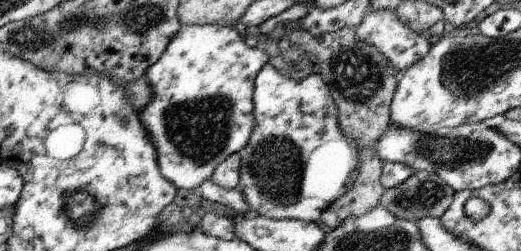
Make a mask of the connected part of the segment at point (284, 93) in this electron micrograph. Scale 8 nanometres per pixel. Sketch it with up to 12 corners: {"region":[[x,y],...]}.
{"region":[[269,63],[237,188],[249,209],[318,223],[303,159],[343,136],[319,73]]}

